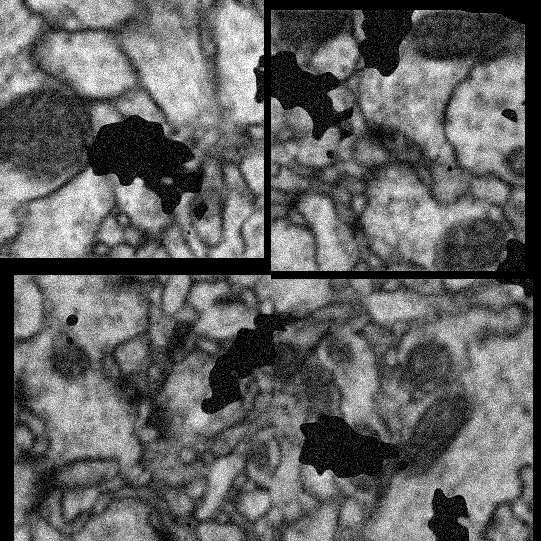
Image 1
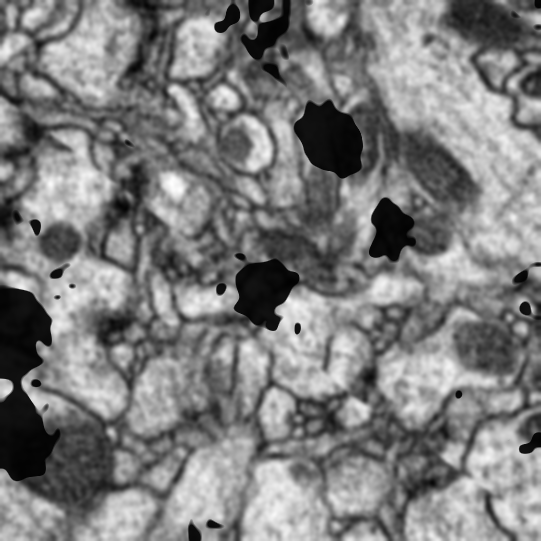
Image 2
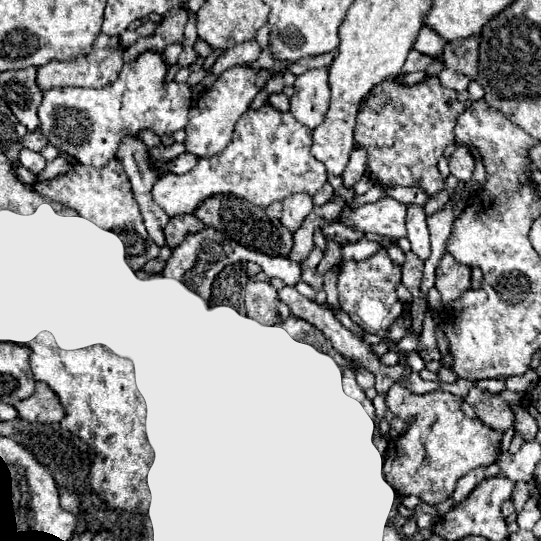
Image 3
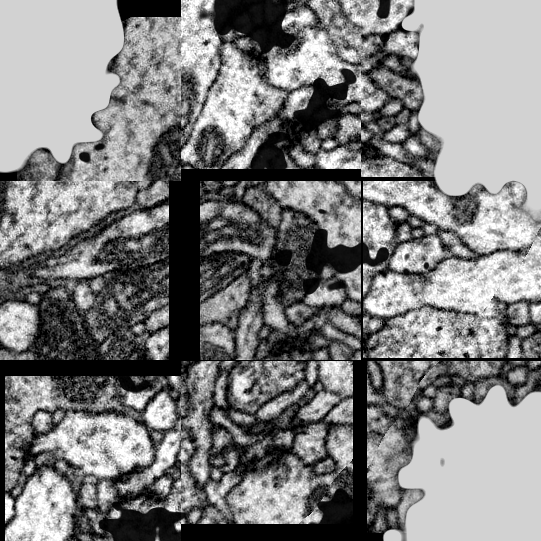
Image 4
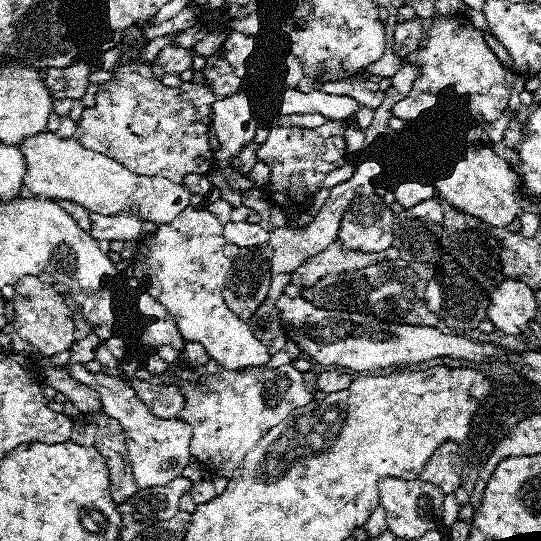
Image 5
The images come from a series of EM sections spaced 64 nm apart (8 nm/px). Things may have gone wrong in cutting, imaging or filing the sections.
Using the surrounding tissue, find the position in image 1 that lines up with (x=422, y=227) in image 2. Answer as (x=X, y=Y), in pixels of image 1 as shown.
(x=422, y=368)

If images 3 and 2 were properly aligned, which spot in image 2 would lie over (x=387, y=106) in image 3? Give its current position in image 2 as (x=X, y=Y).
(x=200, y=411)

